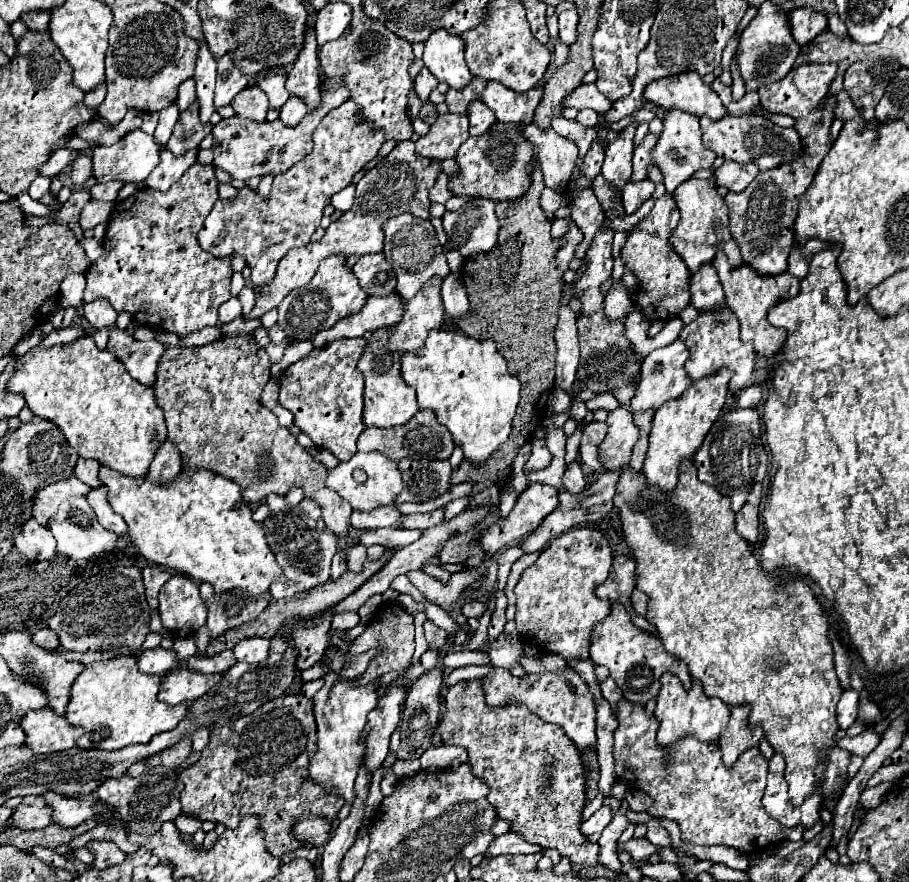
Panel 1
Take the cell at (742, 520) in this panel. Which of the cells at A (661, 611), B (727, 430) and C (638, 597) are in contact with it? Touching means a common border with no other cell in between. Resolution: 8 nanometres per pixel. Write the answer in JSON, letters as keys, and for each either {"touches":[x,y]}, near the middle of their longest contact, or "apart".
{"A":{"touches":[739,533]},"B":{"touches":[745,500]},"C":"apart"}

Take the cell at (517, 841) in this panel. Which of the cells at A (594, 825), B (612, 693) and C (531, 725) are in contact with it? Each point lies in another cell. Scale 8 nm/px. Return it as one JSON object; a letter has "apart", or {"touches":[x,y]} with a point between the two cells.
{"A":"apart","B":"apart","C":{"touches":[527,840]}}

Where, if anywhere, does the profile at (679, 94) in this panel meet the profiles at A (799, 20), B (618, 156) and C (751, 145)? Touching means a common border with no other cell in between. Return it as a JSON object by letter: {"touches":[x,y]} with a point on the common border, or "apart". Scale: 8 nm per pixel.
{"A":"apart","B":"apart","C":{"touches":[713,119]}}

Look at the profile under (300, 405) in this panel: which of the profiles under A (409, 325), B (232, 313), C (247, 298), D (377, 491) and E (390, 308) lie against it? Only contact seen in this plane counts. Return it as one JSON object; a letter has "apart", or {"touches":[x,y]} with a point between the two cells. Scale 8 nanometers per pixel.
{"A":{"touches":[363,382]},"B":"apart","C":"apart","D":{"touches":[349,458]},"E":{"touches":[339,339]}}

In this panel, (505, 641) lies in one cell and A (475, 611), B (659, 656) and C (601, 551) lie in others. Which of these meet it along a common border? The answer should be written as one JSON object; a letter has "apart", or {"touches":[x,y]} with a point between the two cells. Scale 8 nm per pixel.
{"A":"apart","B":"apart","C":{"touches":[518,631]}}

